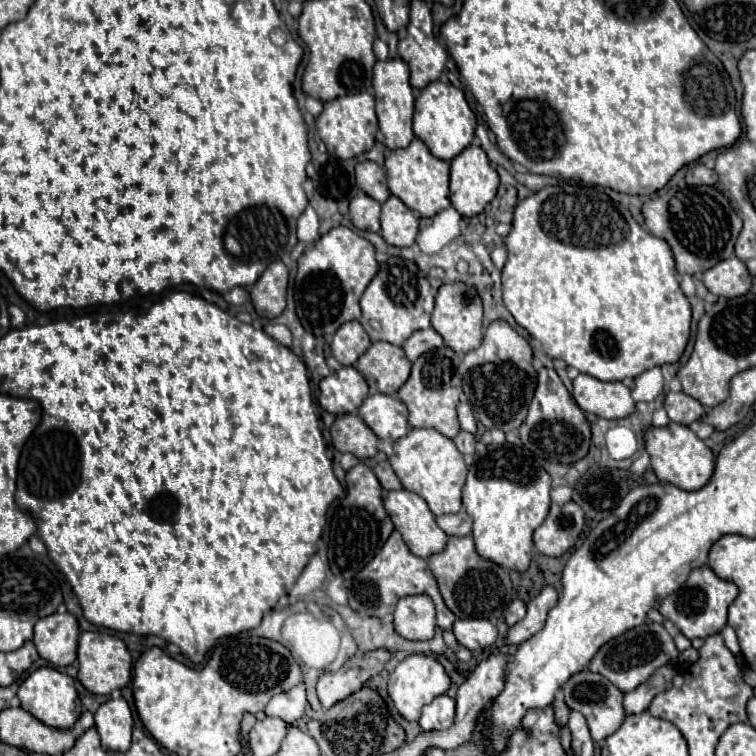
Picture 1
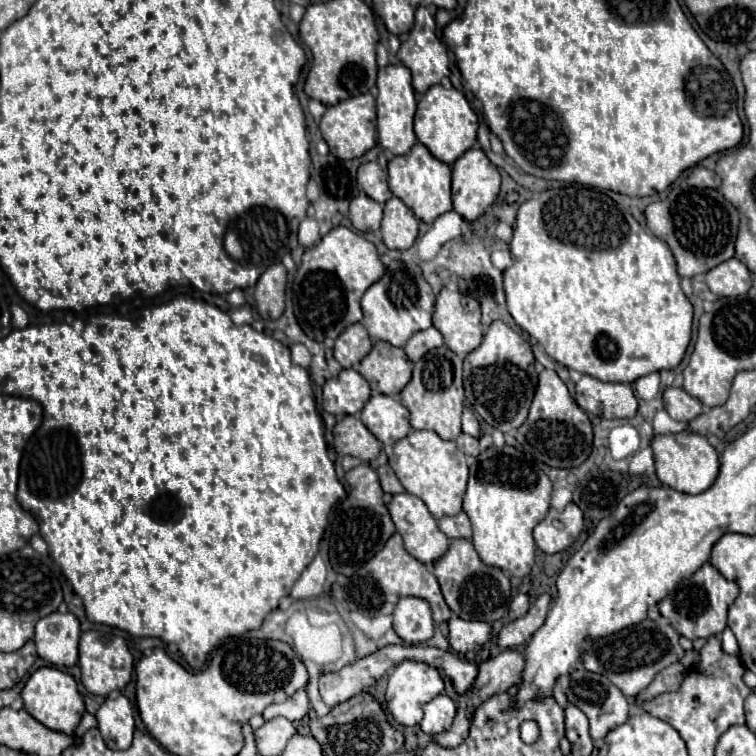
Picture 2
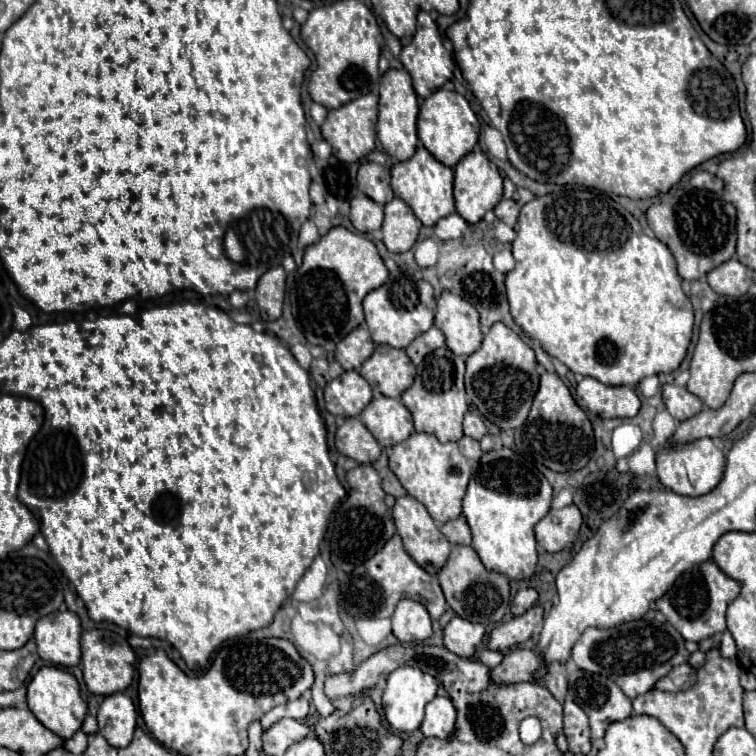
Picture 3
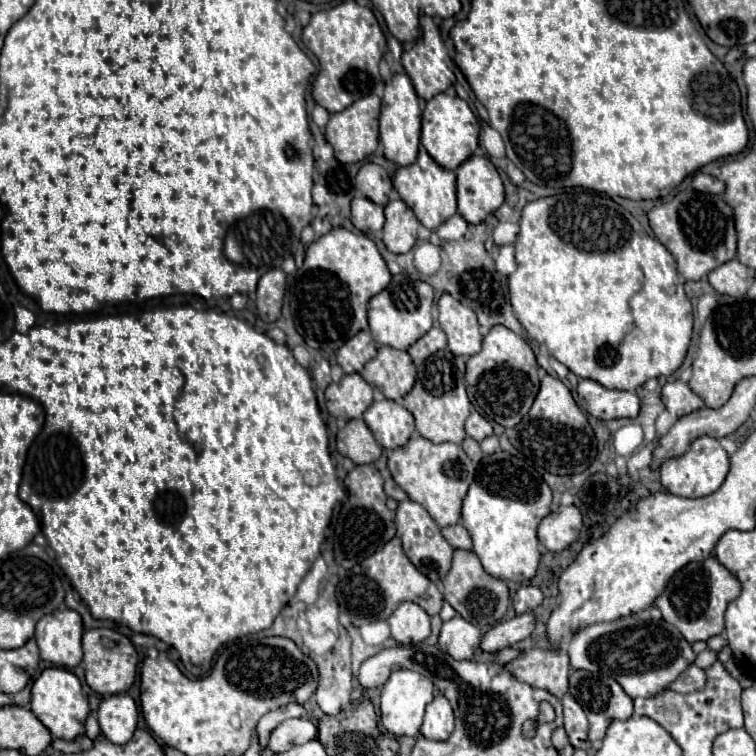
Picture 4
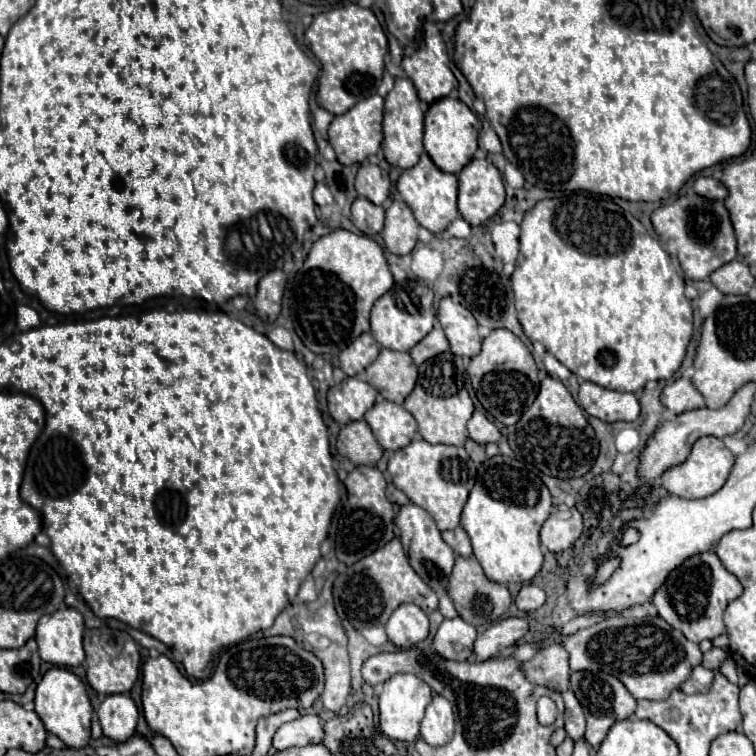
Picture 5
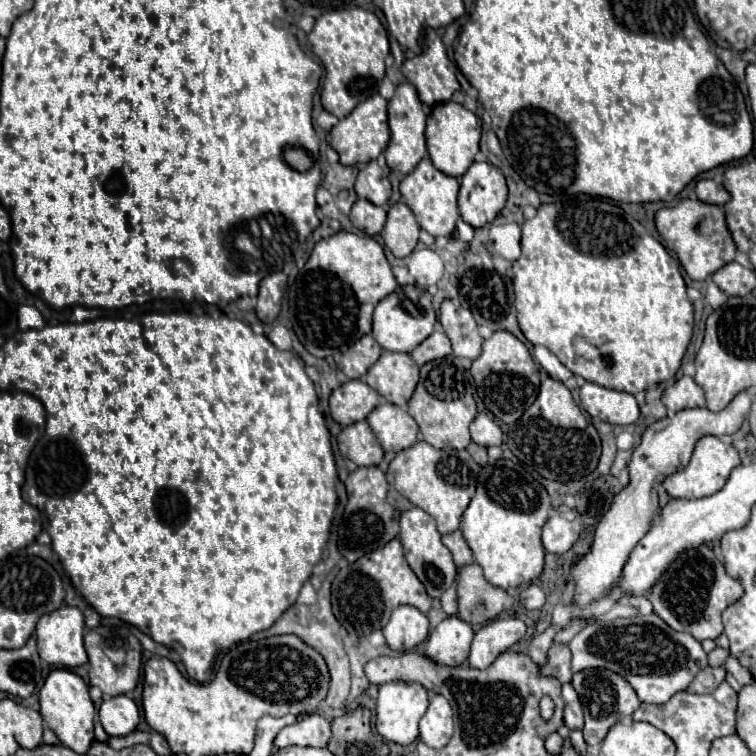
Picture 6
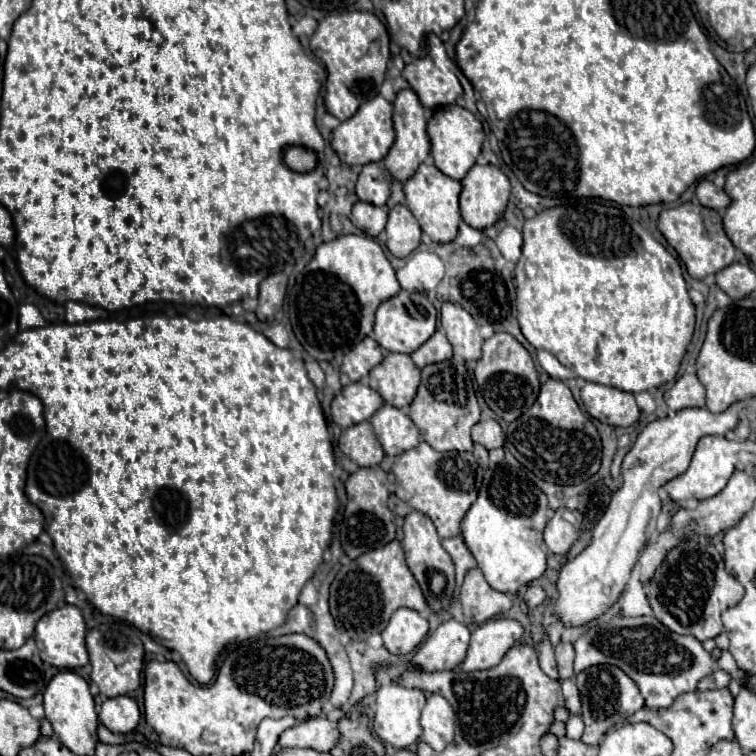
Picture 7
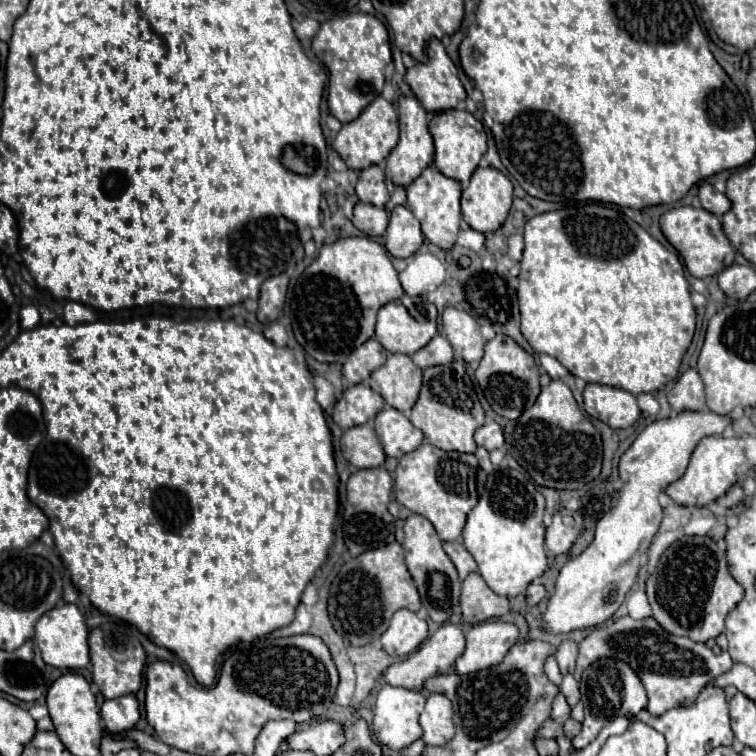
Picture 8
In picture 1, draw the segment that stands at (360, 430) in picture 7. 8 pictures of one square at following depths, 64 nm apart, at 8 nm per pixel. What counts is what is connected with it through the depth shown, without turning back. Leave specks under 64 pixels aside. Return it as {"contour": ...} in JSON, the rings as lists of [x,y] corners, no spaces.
{"contour":[[[342,414],[334,420],[332,428],[332,444],[338,452],[350,452],[356,458],[372,458],[378,448],[378,436],[360,420],[358,414]]]}

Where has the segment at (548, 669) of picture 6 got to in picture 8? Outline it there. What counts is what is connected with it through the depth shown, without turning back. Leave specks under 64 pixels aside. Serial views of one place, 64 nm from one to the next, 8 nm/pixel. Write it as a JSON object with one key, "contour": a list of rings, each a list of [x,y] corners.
{"contour":[[[566,640],[558,646],[556,650],[556,660],[560,664],[560,672],[562,674],[572,674],[574,672],[574,664],[576,664],[576,656],[578,656],[578,644],[572,640]]]}

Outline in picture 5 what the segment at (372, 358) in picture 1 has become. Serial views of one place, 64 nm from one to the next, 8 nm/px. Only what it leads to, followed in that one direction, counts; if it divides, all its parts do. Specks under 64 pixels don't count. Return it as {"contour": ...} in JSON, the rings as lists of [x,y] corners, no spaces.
{"contour":[[[382,348],[378,358],[366,366],[360,378],[374,386],[386,400],[402,404],[416,384],[418,368],[408,352]]]}

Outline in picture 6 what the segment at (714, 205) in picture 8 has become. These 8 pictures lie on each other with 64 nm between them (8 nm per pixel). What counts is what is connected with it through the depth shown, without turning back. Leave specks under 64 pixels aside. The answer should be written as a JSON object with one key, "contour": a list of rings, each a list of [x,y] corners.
{"contour":[[[698,180],[696,182],[696,196],[708,204],[724,206],[728,202],[728,192],[716,184],[714,180]]]}

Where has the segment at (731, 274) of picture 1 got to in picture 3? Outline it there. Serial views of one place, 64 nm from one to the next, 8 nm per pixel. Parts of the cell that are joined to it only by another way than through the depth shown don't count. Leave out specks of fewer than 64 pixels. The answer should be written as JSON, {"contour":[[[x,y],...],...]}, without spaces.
{"contour":[[[732,258],[708,272],[708,284],[718,294],[742,296],[752,286],[752,272],[736,258]]]}

